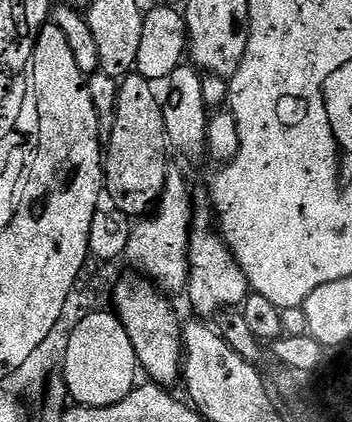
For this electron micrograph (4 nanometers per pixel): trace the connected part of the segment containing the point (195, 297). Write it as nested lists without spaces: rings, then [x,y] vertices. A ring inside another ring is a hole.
[[[208,207],[196,209],[196,231],[189,238],[189,282],[187,293],[189,300],[198,317],[213,318],[218,314],[236,309],[244,304],[245,297],[250,295],[251,289],[239,262],[233,257],[233,252],[225,245],[224,239],[216,231],[209,229],[211,212]]]

